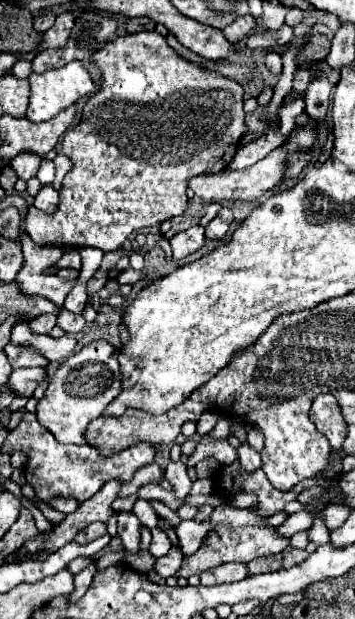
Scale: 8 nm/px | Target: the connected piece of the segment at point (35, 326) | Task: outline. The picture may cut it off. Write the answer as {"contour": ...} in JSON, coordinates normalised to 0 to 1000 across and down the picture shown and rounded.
{"contour":[[[124,506],[107,509],[85,519],[85,535],[101,541],[135,541],[135,535],[158,525],[158,509],[152,506]]]}

